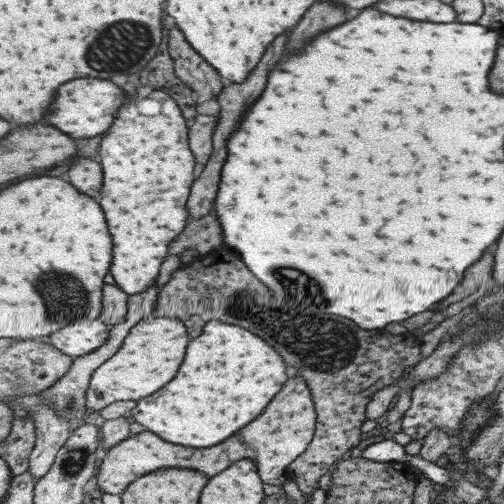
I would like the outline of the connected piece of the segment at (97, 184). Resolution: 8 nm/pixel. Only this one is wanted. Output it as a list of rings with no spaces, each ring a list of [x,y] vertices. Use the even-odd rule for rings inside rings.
[[[79,158],[73,164],[73,168],[69,170],[69,176],[71,176],[73,186],[77,186],[83,194],[89,194],[95,198],[101,196],[101,190],[103,190],[103,168],[101,168],[101,164],[93,162],[91,158]]]

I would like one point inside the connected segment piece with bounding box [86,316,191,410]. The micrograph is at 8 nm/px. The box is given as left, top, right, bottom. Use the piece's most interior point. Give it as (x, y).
(153, 352)

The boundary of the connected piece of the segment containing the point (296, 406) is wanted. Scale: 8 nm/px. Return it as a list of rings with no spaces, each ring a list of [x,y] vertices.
[[[291,378],[285,390],[277,394],[271,406],[267,406],[265,414],[257,418],[251,426],[243,428],[241,434],[233,436],[229,442],[223,442],[215,448],[187,448],[165,442],[157,434],[150,431],[141,432],[134,437],[106,450],[106,454],[95,476],[100,490],[109,494],[122,495],[128,486],[145,474],[155,473],[156,470],[175,468],[193,468],[209,474],[209,478],[217,476],[220,472],[243,460],[253,458],[260,470],[260,477],[267,484],[281,486],[287,478],[287,470],[291,469],[292,462],[297,460],[304,452],[311,440],[313,426],[316,424],[316,412],[313,412],[310,390],[305,384],[305,378]]]

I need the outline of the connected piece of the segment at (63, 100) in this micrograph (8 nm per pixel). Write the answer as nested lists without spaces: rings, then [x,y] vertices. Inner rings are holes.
[[[81,78],[69,82],[69,86],[63,86],[59,90],[57,102],[53,104],[47,120],[75,138],[95,138],[99,134],[105,134],[113,126],[117,112],[125,102],[127,94],[119,84],[99,78]]]

